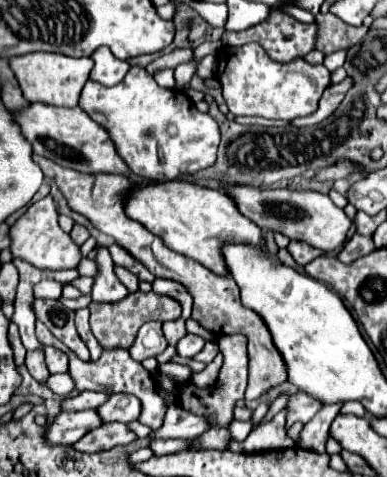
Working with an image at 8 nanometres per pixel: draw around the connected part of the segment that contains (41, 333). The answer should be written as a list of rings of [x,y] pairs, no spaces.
[[[37,321],[37,339],[43,345],[51,345],[51,347],[57,347],[63,353],[67,353],[67,357],[69,357],[69,375],[73,375],[79,391],[113,391],[113,393],[125,391],[125,393],[131,393],[131,395],[135,393],[135,395],[139,395],[141,405],[143,405],[143,413],[141,413],[139,421],[149,425],[151,429],[159,429],[163,425],[167,403],[165,403],[163,397],[159,397],[155,381],[153,381],[153,375],[147,373],[147,369],[141,363],[131,359],[131,355],[127,351],[121,351],[121,349],[117,349],[117,351],[103,351],[103,355],[95,363],[85,363],[69,347],[65,347],[59,339],[55,339],[51,335],[51,331],[41,321]]]

